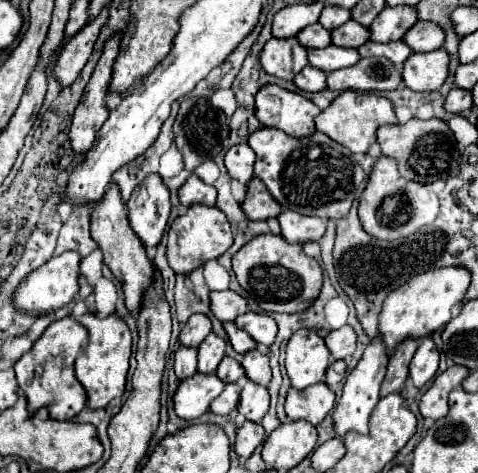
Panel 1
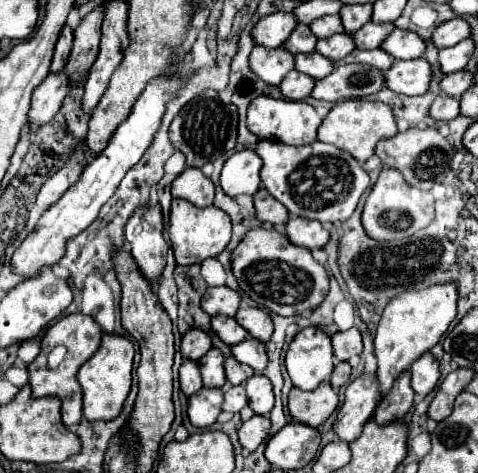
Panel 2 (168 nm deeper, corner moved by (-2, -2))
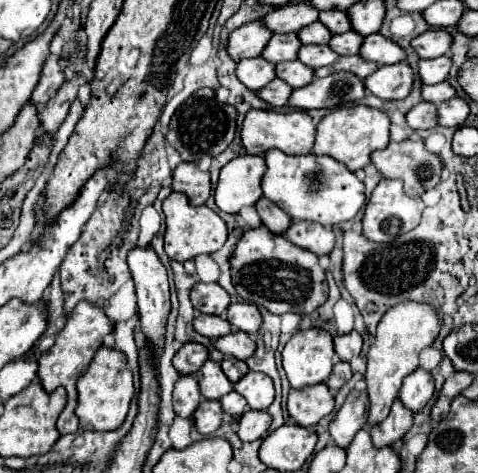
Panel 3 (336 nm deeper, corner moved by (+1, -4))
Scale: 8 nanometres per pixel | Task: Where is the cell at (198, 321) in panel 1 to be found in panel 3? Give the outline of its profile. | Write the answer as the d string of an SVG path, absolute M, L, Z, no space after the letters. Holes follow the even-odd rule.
M187 342L173 356L173 366L181 376L187 376L187 374L195 374L205 360L207 360L207 348L203 344Z

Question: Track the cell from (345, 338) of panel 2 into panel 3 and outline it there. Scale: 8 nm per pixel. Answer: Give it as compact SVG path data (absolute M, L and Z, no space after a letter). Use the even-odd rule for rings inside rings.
M357 330L343 336L335 336L335 352L343 362L349 362L353 356L359 356L361 348L363 348L363 338Z

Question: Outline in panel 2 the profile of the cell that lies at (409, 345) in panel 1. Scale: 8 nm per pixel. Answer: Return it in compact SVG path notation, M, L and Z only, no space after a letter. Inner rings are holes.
M402 372L396 378L394 386L390 388L390 394L384 394L382 402L378 404L374 412L374 420L378 424L386 424L392 422L394 418L402 418L410 410L412 398L414 398L414 390L410 386L410 374Z

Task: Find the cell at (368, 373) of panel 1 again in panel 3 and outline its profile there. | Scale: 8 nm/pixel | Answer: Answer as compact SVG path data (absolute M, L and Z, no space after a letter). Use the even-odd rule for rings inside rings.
M353 390L347 396L341 410L335 414L333 422L329 424L329 434L339 448L347 448L351 444L353 436L357 434L357 430L361 430L365 426L367 406L369 406L369 400L367 400L365 392Z

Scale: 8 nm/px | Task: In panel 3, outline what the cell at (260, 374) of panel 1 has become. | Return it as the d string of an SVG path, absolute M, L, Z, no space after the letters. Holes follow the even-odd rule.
M231 332L229 336L221 336L215 340L215 348L225 356L233 356L237 360L247 360L255 352L255 340L245 332Z

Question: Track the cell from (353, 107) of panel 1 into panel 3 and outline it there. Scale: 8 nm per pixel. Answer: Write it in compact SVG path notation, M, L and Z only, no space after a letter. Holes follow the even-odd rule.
M343 106L329 112L317 124L317 138L313 146L313 154L331 156L343 162L351 172L365 168L371 160L371 152L387 148L389 144L389 116L383 110L375 110L369 106Z

